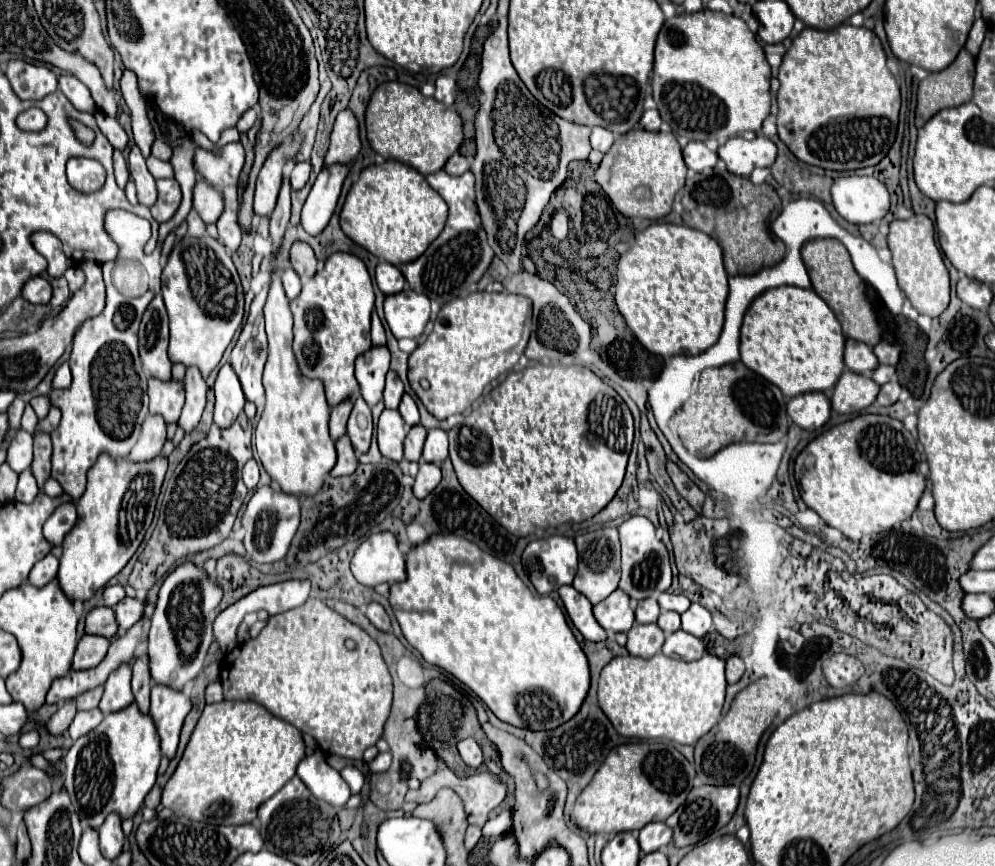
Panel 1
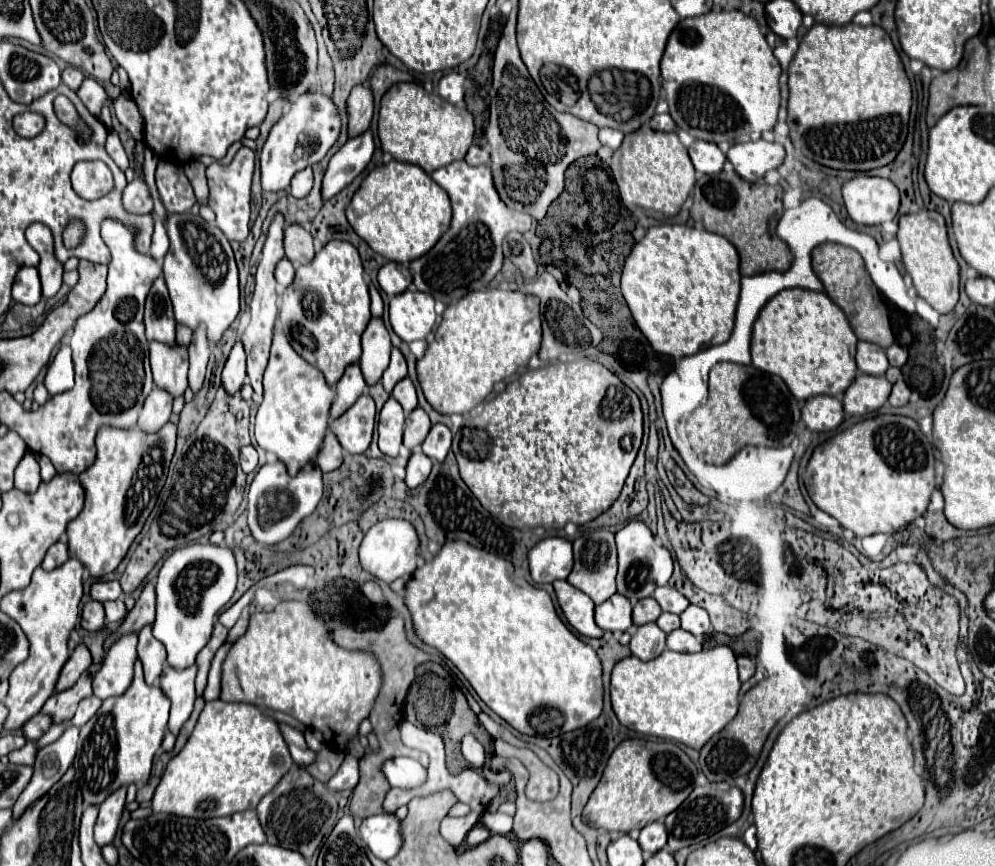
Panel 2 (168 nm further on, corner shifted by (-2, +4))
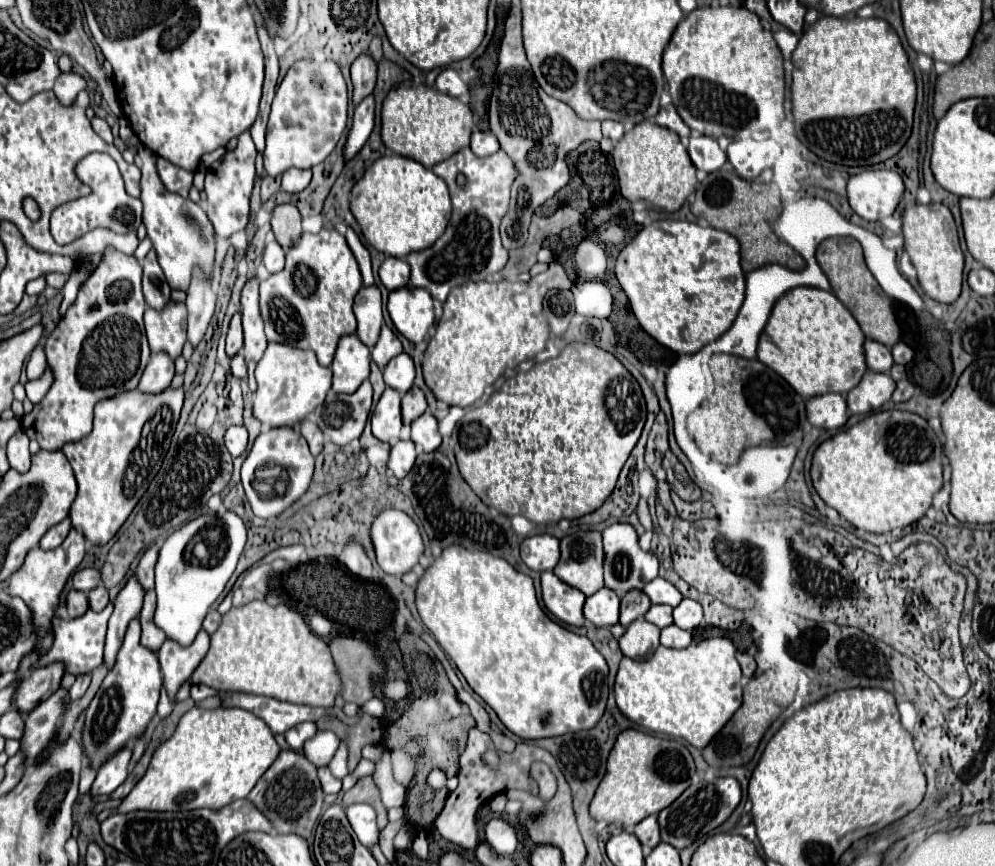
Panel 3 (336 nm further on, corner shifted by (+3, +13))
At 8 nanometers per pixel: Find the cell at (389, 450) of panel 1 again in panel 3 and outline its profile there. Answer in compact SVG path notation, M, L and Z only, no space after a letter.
M387 387L375 405L375 411L371 415L371 427L373 435L379 441L393 443L393 439L399 439L401 431L401 393Z

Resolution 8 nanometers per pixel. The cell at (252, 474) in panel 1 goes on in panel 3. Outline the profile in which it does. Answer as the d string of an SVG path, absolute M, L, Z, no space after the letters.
M241 425L229 427L225 433L225 447L233 457L239 457L247 449L247 429Z

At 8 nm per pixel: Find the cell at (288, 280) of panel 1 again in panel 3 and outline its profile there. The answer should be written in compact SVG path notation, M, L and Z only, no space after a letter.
M277 241L267 243L265 251L263 251L263 265L269 273L279 273L285 265L285 251L281 249L281 245Z

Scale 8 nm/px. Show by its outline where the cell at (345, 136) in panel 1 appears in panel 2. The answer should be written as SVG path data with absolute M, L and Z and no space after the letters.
M368 84L356 86L350 92L346 100L346 112L348 112L348 138L356 138L360 136L360 132L366 132L370 128L374 102Z

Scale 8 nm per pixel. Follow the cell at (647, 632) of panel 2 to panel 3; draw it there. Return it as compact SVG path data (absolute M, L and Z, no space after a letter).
M639 617L627 627L625 635L619 639L619 647L623 655L631 659L651 657L659 647L659 627Z

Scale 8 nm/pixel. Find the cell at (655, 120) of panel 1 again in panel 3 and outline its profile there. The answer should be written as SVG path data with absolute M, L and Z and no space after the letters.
M673 105L661 107L661 111L659 111L659 115L655 119L657 119L657 123L661 127L667 127L667 129L675 131L679 137L689 137L689 131L691 129L683 123L683 119L679 117L679 113L677 113L677 109Z

